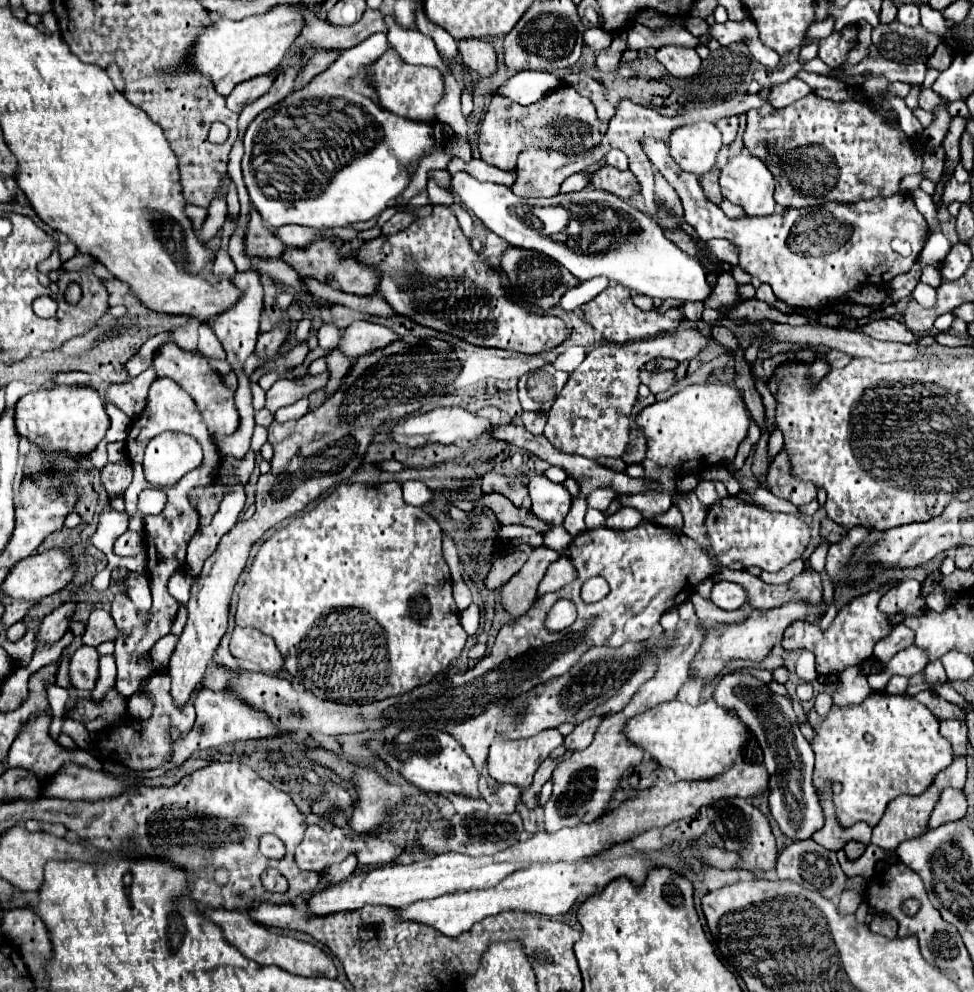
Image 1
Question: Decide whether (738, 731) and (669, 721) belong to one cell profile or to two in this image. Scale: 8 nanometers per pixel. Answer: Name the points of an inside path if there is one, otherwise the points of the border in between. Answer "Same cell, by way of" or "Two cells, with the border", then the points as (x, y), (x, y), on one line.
Same cell, by way of (704, 730)

